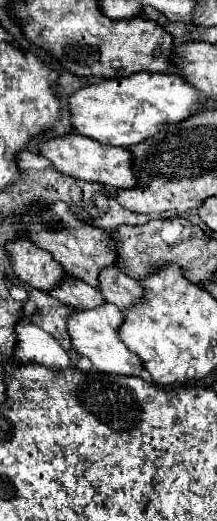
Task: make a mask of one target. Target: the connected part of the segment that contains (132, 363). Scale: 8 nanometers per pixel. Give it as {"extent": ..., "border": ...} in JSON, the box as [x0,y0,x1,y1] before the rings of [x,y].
{"extent":[67,302,143,376],"border":[[[105,302],[97,308],[91,308],[91,310],[75,310],[67,318],[67,332],[71,336],[71,346],[77,354],[87,356],[99,372],[121,374],[121,376],[139,376],[143,370],[143,366],[139,364],[139,356],[135,356],[133,352],[127,352],[125,344],[117,336],[121,320],[123,320],[121,310],[109,302]]]}

